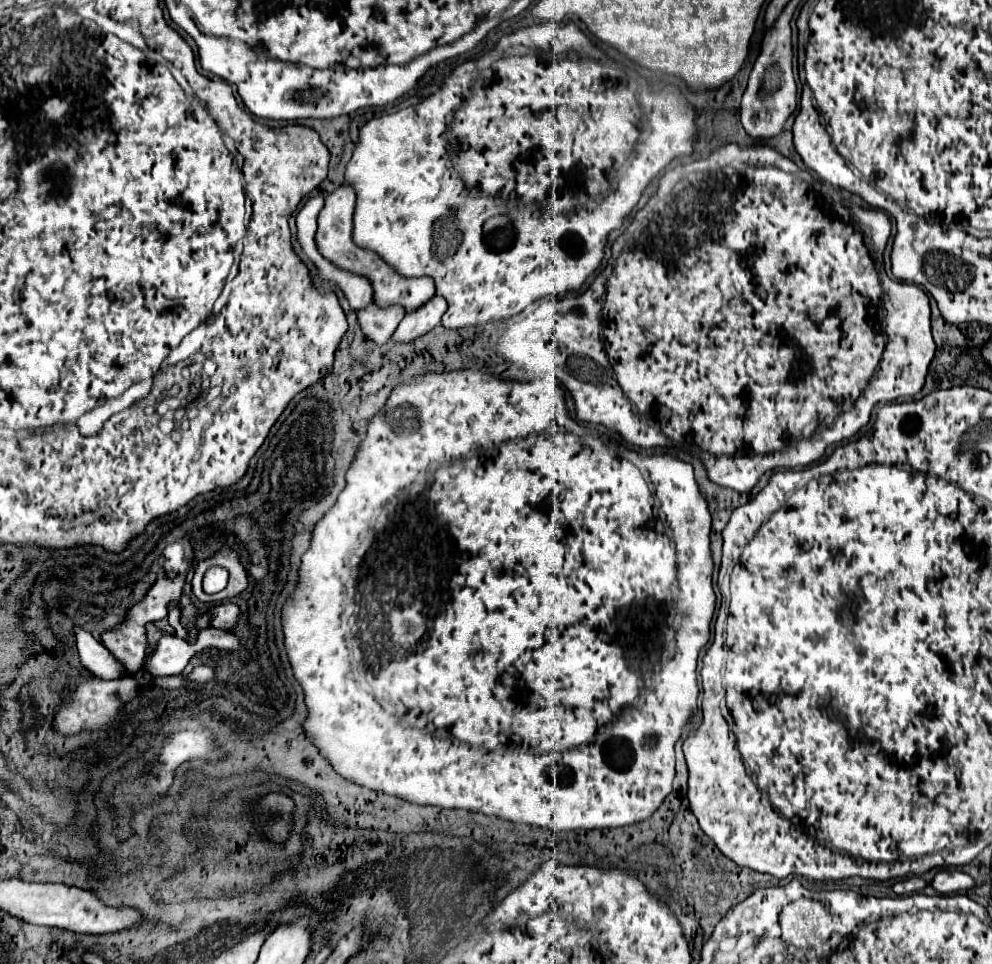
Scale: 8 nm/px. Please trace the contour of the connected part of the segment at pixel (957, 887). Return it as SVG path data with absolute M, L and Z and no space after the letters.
M942 869L934 875L932 879L932 887L936 889L936 893L940 895L950 895L950 893L960 893L966 889L974 887L974 881L970 875L962 873L962 871L948 871Z

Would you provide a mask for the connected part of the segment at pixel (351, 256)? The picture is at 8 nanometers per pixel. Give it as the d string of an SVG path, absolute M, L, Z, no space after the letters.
M344 185L326 197L326 203L318 215L318 231L316 231L318 251L322 253L322 257L326 257L336 267L340 267L348 273L356 273L356 275L366 277L372 283L374 303L378 307L400 305L406 313L420 309L422 305L426 305L430 301L430 297L434 297L434 283L430 281L430 277L412 277L412 279L400 277L398 273L394 273L394 269L390 269L386 263L382 263L382 259L378 255L366 253L364 249L358 249L358 245L354 245L354 241L352 241L354 201L356 201L354 191Z

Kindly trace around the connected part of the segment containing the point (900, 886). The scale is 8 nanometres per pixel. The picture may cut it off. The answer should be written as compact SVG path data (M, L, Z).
M908 877L908 879L902 879L898 883L892 885L892 891L896 895L912 895L912 893L918 893L926 887L926 881L920 879L920 877Z

